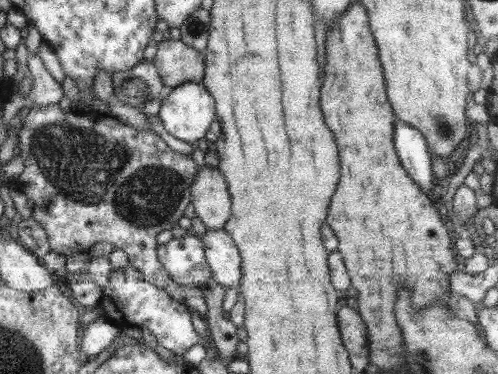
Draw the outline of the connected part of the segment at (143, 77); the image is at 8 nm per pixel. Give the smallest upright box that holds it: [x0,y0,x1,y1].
[111,61,164,109]

